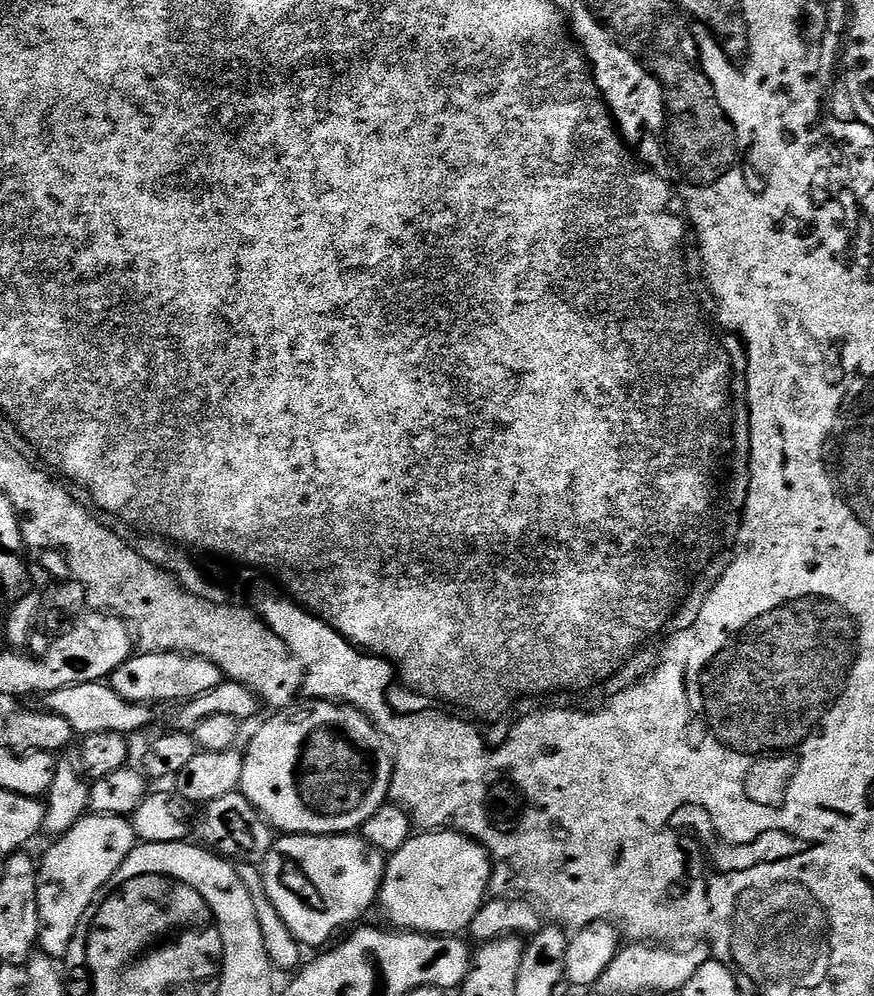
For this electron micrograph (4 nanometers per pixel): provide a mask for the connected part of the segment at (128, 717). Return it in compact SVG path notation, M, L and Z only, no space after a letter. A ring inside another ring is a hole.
M86 682L85 684L71 684L62 686L62 690L54 690L43 697L45 709L70 722L73 733L83 738L90 734L106 734L107 732L122 732L133 734L148 728L152 724L151 704L135 704L122 698L108 682Z

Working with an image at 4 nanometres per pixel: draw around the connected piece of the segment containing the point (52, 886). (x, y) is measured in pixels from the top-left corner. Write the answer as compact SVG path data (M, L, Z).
M86 814L65 836L59 837L48 848L38 864L36 873L36 905L40 923L39 951L60 962L74 942L74 934L90 910L90 902L114 878L116 871L136 849L138 839L133 821L127 816L97 816Z

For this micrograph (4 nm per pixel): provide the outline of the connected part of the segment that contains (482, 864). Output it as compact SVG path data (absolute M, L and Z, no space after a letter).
M424 830L387 857L378 908L400 930L460 934L471 929L474 914L484 905L493 871L494 861L479 840L455 830Z

